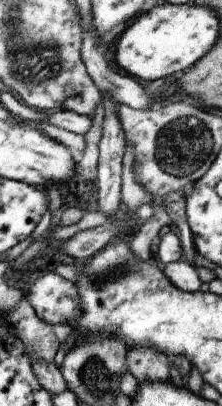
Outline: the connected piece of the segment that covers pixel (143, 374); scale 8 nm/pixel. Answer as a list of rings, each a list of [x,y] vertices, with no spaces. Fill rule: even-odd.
[[[129,348],[126,350],[127,366],[138,384],[143,382],[169,382],[169,360],[155,348]]]

